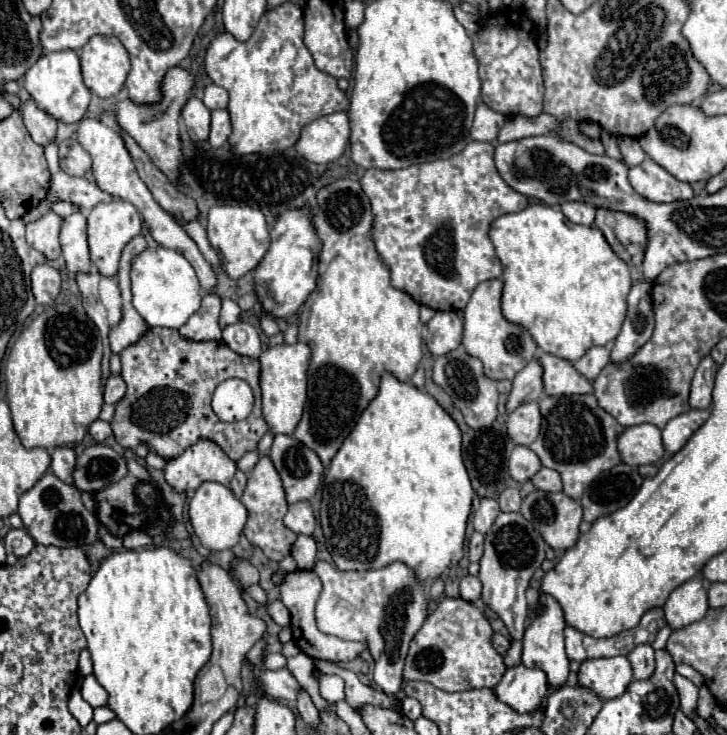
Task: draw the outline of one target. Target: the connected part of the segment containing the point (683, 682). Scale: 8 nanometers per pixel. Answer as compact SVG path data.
M676 677L674 679L678 695L680 695L680 703L682 703L682 713L692 717L698 711L698 687L688 681L686 677Z

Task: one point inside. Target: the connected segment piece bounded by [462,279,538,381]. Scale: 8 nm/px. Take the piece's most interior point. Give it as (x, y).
(504, 348)

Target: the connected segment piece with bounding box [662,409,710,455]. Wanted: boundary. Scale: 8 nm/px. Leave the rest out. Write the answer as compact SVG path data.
M690 409L688 413L682 413L674 417L664 429L662 429L662 445L666 449L666 455L674 455L680 451L686 441L692 437L692 433L710 417L708 409Z

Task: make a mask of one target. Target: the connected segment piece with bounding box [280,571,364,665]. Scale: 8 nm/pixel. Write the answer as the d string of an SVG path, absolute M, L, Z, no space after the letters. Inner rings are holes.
M314 571L286 573L284 581L280 583L280 599L292 615L292 639L294 639L294 643L298 643L302 647L302 651L308 657L326 659L326 661L332 661L336 665L344 665L344 663L356 659L364 651L364 645L354 643L354 641L342 641L338 637L332 637L332 635L326 635L326 633L318 631L316 621L314 621L314 605L316 605L316 599L320 595L320 589L322 589L322 583L320 583L320 579Z

